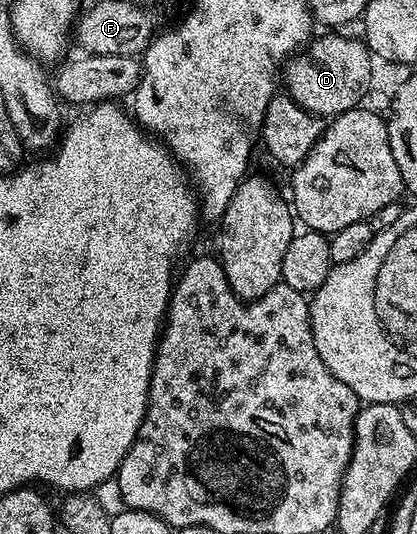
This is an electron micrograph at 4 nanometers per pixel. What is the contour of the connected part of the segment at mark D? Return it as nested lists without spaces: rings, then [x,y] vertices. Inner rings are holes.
[[[341,34],[318,35],[310,39],[304,49],[298,51],[292,57],[291,62],[286,63],[283,68],[283,88],[288,96],[299,106],[306,108],[315,116],[322,118],[332,118],[343,114],[347,110],[358,107],[365,96],[365,91],[369,88],[369,83],[373,80],[374,57],[365,46],[364,39],[352,40],[349,36],[337,36]]]

